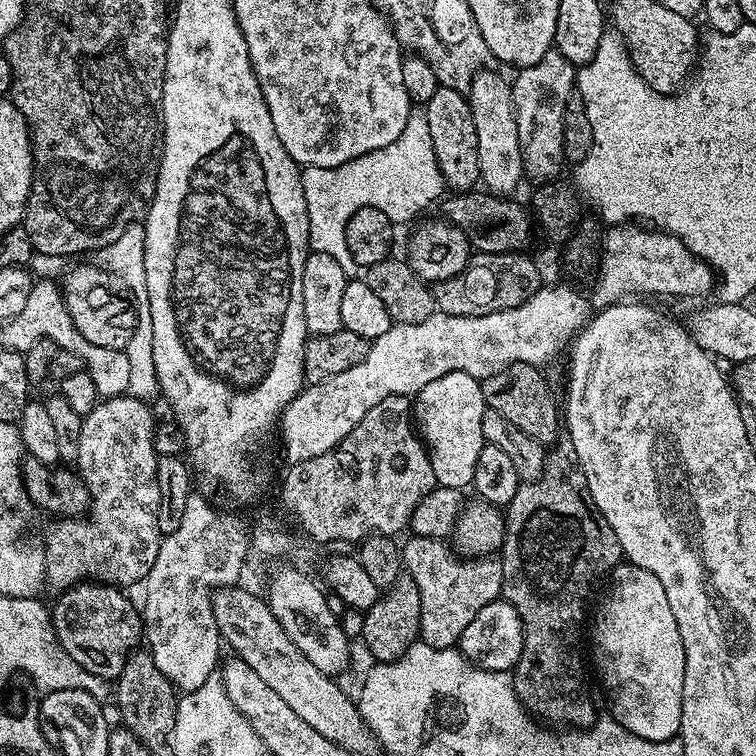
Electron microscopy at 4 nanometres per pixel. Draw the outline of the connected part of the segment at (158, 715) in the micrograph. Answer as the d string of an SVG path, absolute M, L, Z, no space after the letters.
M137 650L129 656L124 672L114 684L116 704L120 707L123 727L140 739L140 743L149 750L155 750L169 743L174 722L176 721L177 689L164 677L162 670L154 662L152 653Z

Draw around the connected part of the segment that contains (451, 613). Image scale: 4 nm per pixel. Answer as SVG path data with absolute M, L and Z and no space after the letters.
M409 535L408 541L402 544L402 564L407 575L414 578L414 586L418 586L420 595L420 634L419 639L432 648L456 648L462 634L482 606L490 606L490 602L501 599L502 566L496 558L461 558L444 540L422 538Z

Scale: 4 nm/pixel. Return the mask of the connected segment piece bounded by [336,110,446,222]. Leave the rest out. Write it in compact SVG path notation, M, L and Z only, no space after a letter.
M420 110L411 113L406 122L406 130L390 146L374 150L372 153L340 165L336 167L336 172L340 172L340 200L364 200L367 208L376 204L374 210L382 210L382 214L386 214L386 218L393 222L414 219L423 208L430 207L434 202L436 204L442 196L440 191L445 191L446 188L444 175L440 173L440 167L432 149L428 117Z

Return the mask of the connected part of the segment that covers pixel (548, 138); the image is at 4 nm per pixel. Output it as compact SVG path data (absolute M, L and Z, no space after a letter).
M550 50L529 68L521 68L511 81L512 101L516 107L518 142L522 150L525 177L530 181L552 182L557 179L560 164L565 163L562 146L562 118L566 102L574 96L577 67L560 52Z

